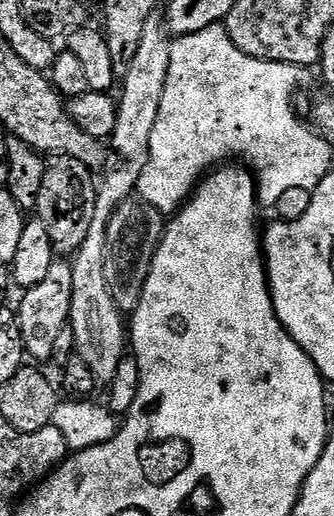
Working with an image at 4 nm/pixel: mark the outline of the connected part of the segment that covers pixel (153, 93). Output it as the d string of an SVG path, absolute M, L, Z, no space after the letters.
M157 16L150 17L148 23L144 23L144 36L140 38L136 59L132 59L132 67L128 67L126 76L120 81L122 97L117 98L116 127L113 137L108 141L113 156L114 153L118 156L118 162L115 163L114 170L112 165L103 181L101 178L96 211L88 227L88 239L84 239L84 243L72 257L74 274L68 325L74 337L77 358L84 362L94 380L100 385L109 385L113 381L118 365L126 353L124 345L127 346L128 343L124 315L112 299L107 280L104 279L106 228L118 206L124 201L131 200L132 194L138 188L142 168L148 163L148 143L152 139L152 127L156 127L156 115L160 115L160 98L164 95L164 83L168 83L171 44L165 24Z

